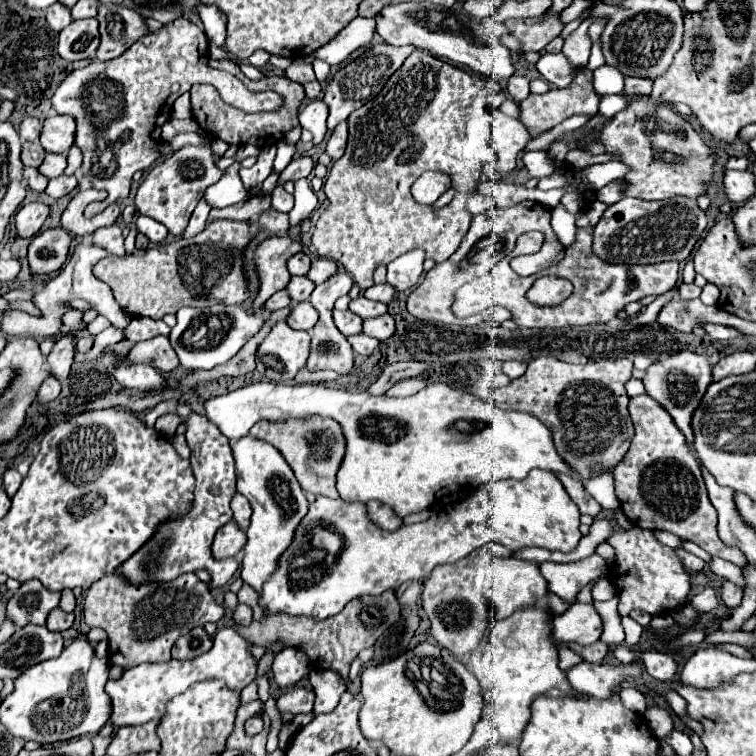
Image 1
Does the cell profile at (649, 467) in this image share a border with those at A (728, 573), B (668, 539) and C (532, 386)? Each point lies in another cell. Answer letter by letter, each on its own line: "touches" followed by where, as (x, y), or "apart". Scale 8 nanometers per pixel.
A: touches (727, 560)
B: touches (669, 532)
C: touches (632, 436)

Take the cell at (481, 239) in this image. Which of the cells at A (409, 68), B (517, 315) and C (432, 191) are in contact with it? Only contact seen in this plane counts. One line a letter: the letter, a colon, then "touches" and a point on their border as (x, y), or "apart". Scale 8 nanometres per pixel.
A: touches (460, 243)
B: touches (491, 269)
C: apart

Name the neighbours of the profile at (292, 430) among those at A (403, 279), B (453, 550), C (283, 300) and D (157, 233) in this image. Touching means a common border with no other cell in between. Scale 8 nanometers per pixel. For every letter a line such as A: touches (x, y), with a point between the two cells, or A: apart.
A: apart
B: touches (325, 496)
C: apart
D: apart

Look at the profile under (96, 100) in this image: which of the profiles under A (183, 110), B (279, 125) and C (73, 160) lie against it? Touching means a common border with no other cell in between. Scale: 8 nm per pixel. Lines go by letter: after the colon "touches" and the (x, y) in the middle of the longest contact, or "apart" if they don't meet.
A: touches (176, 99)
B: touches (244, 85)
C: touches (81, 156)

